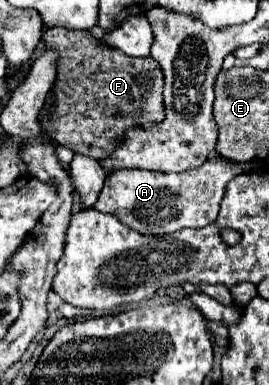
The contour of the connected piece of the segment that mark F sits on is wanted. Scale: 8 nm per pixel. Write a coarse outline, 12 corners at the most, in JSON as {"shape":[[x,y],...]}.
{"shape":[[52,27],[60,53],[48,129],[104,159],[126,129],[164,119],[150,57]]}

